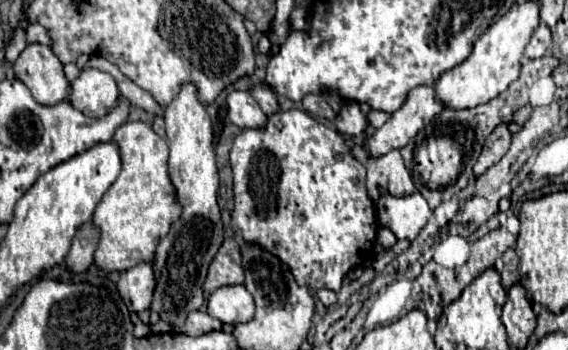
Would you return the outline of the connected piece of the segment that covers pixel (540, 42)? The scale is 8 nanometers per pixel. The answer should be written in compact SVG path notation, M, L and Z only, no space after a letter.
M539 25L539 27L533 31L529 45L525 47L525 57L529 57L529 59L539 59L539 57L543 57L545 49L547 49L549 45L551 45L551 31L549 31L549 27Z

